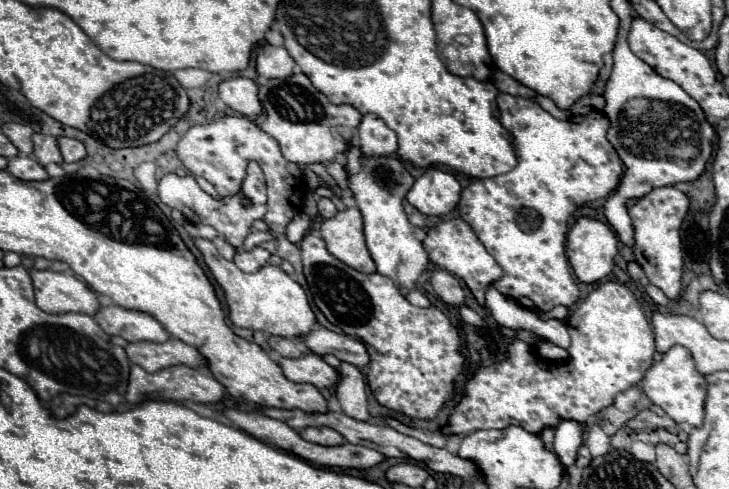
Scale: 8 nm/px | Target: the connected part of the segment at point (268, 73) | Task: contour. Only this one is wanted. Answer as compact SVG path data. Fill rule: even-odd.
M262 44L256 52L256 72L264 78L288 78L294 72L294 60L286 52L286 48L276 48L270 44Z

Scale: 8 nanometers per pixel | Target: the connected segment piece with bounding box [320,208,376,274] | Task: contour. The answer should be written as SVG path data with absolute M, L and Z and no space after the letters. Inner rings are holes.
M348 208L338 212L334 218L324 220L320 226L320 236L326 242L328 252L340 262L364 274L372 274L376 270L376 264L364 242L362 214L358 208Z

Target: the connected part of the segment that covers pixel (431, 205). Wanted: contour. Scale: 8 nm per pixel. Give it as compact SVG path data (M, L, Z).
M428 170L414 182L406 200L424 216L442 216L456 208L460 184L450 172Z

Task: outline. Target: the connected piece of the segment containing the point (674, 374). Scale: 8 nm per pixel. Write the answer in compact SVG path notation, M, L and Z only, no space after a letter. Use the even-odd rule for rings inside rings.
M674 346L670 348L664 358L656 364L652 364L642 380L642 390L646 396L660 406L676 424L690 424L690 426L702 426L704 420L704 400L706 400L706 380L704 376L696 370L692 354L684 346Z

